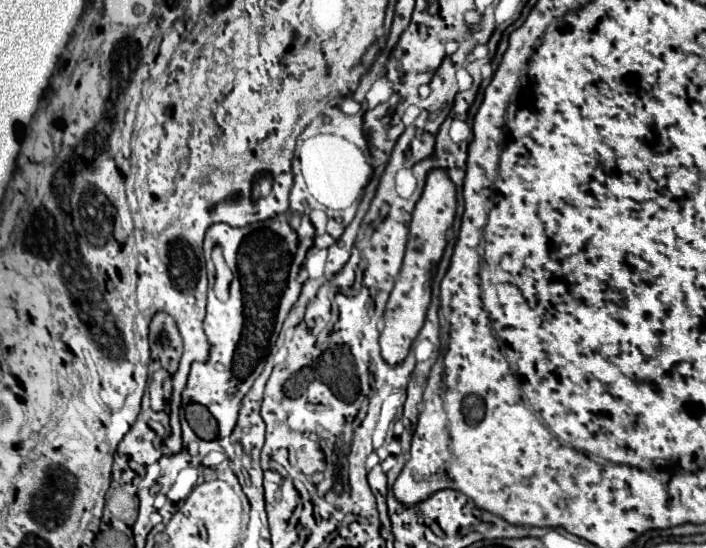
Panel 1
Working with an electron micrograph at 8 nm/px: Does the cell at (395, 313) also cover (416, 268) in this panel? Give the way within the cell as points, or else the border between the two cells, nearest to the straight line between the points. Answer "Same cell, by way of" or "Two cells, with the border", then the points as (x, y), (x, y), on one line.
Same cell, by way of (411, 315)

